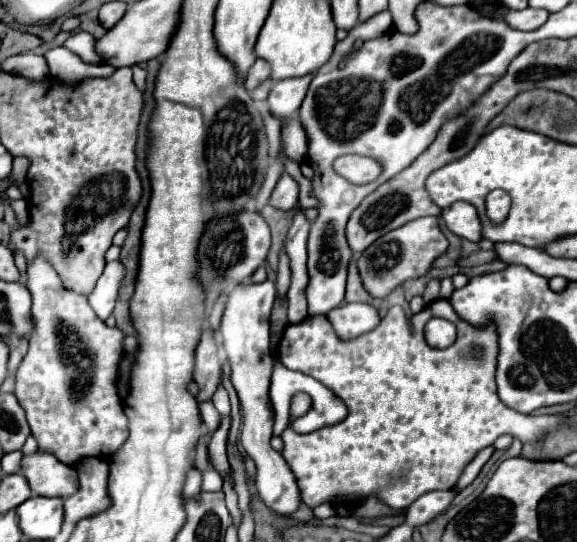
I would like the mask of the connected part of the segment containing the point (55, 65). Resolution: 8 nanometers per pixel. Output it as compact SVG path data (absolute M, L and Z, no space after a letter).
M64 46L48 50L46 62L50 64L50 74L54 78L68 80L68 82L84 80L84 78L98 78L98 76L106 78L106 76L114 74L114 70L116 70L110 64L86 64L78 56L74 56L74 52L70 52Z

